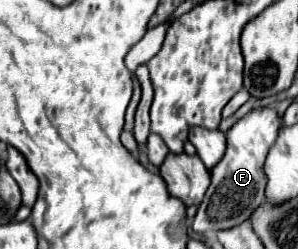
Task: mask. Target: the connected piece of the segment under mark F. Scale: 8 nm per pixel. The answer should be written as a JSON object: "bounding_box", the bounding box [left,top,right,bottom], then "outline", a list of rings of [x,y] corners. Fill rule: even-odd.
{"bounding_box":[193,109,281,233],"outline":[[[255,109],[227,131],[227,151],[223,159],[211,169],[211,185],[193,221],[195,233],[231,229],[247,221],[247,217],[251,217],[251,213],[265,201],[267,177],[263,165],[271,145],[275,145],[279,129],[281,117],[273,109]]]}

